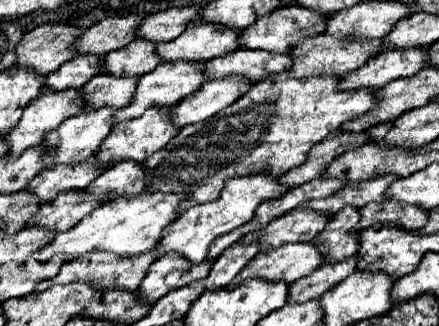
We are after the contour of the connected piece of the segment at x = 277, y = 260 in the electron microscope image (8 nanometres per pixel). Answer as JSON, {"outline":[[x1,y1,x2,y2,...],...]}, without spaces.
{"outline":[[286,243,278,249,270,249,258,253,240,275,232,279,226,289,242,285,246,279,264,279,264,281,284,281,294,283,296,279,310,275,316,267,320,267,322,255,314,243]]}

